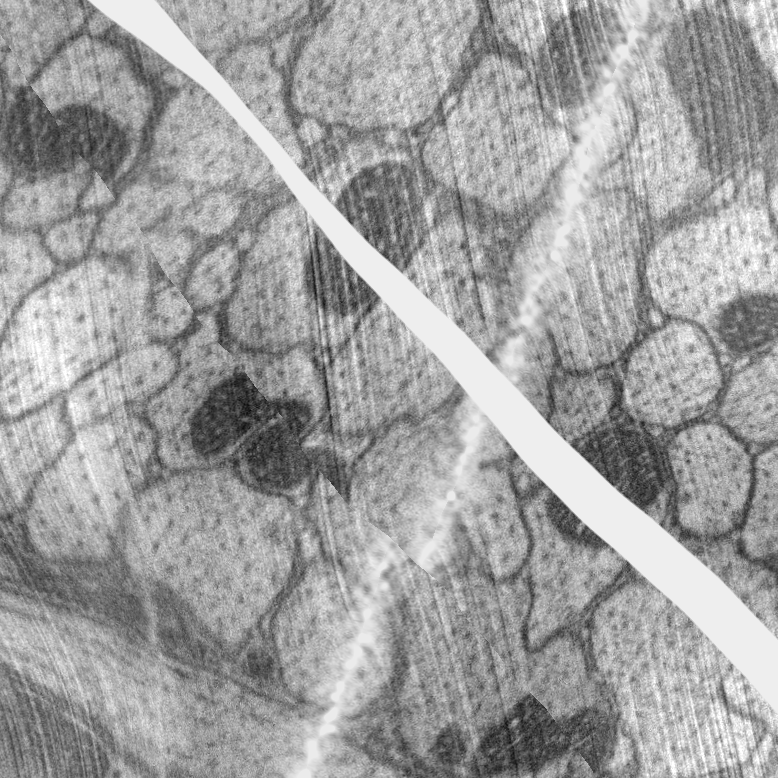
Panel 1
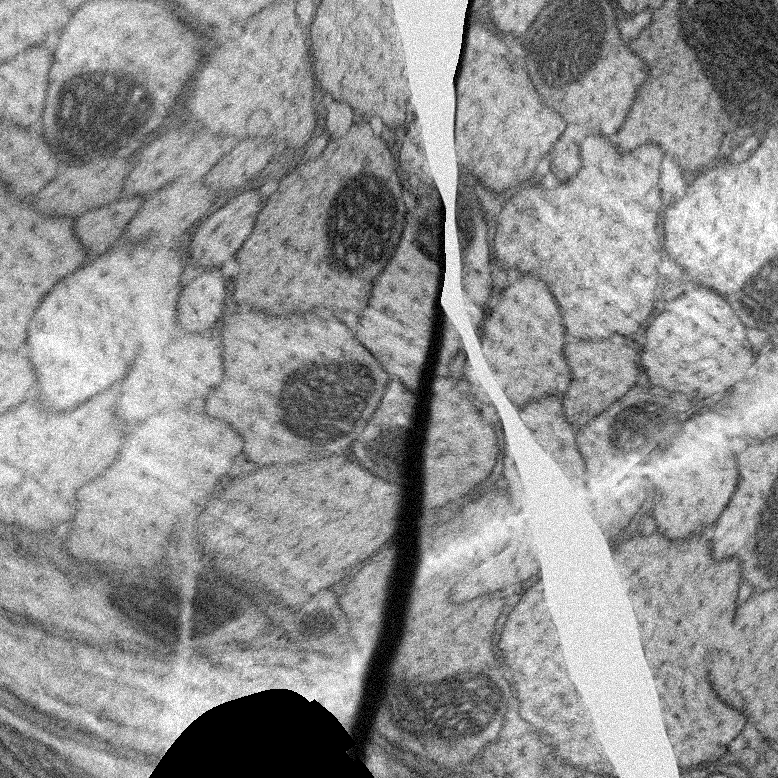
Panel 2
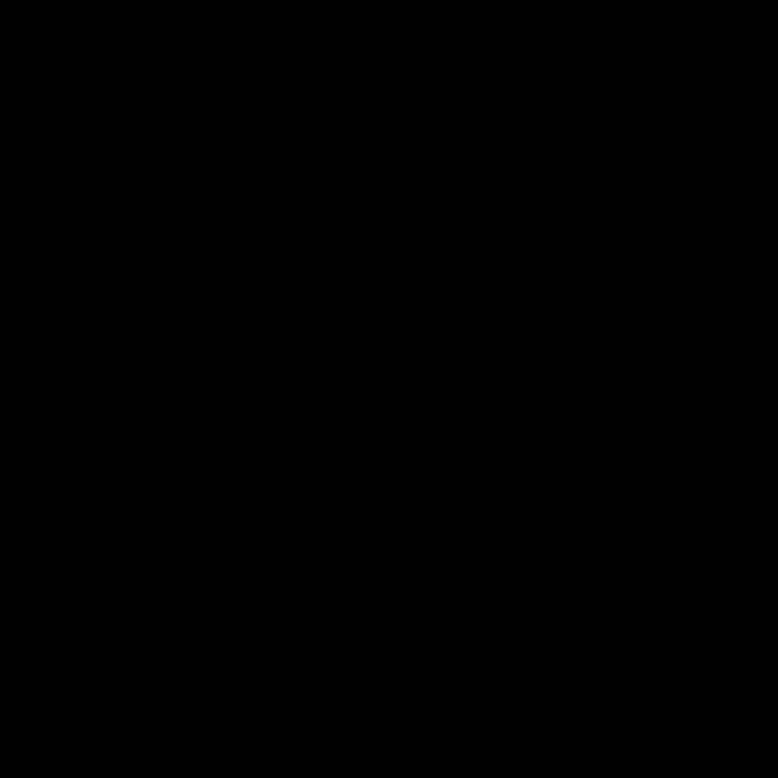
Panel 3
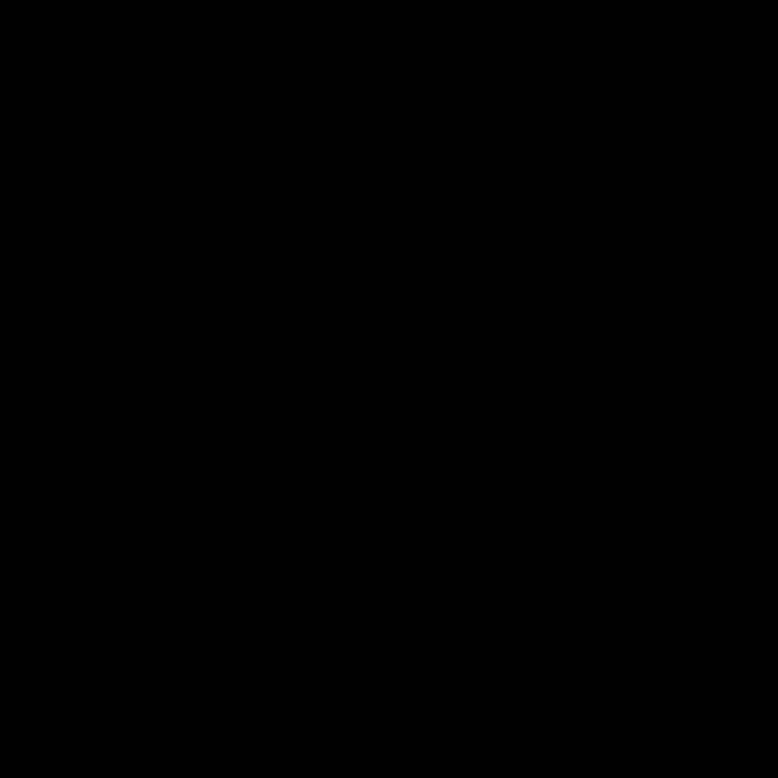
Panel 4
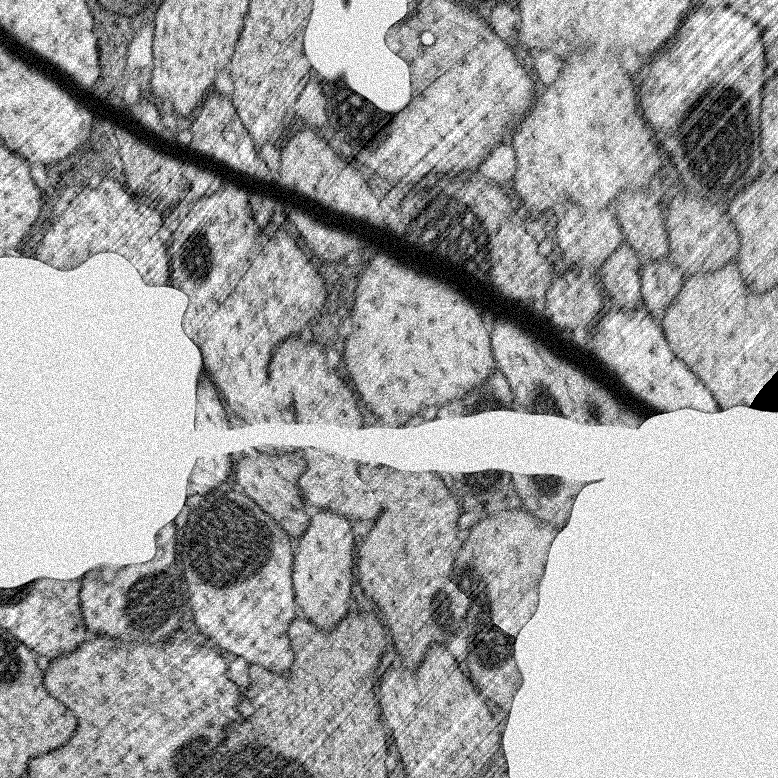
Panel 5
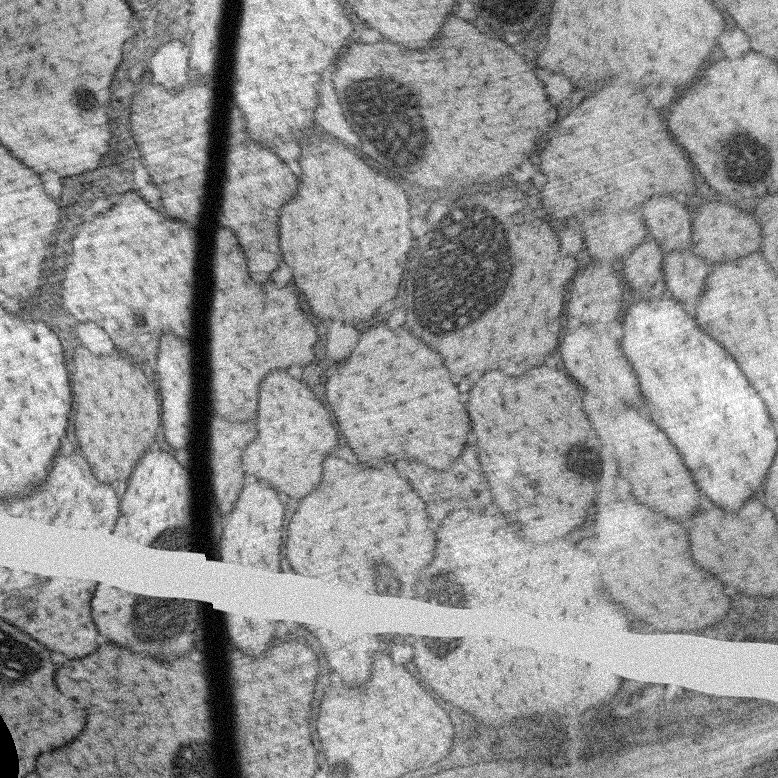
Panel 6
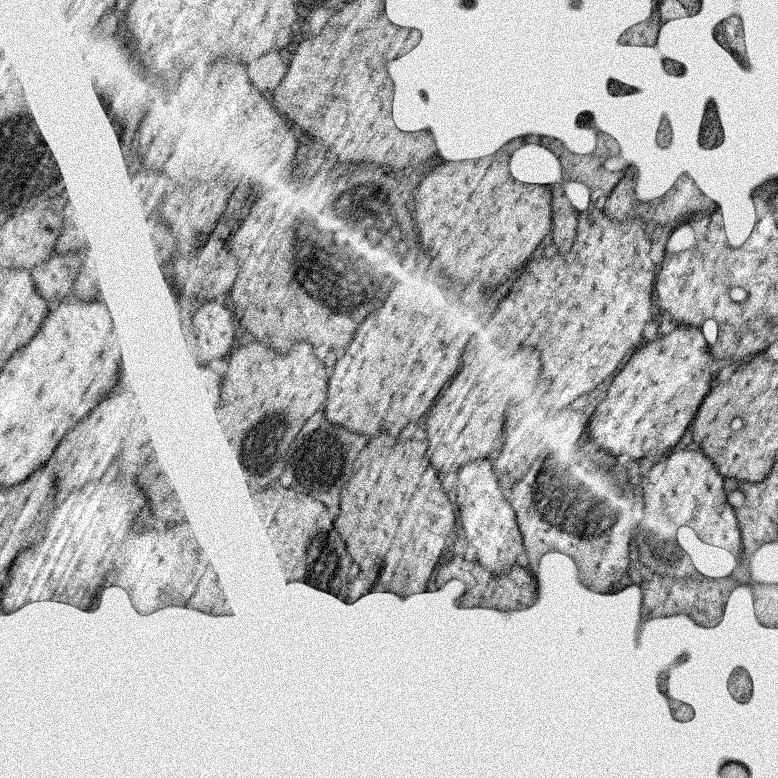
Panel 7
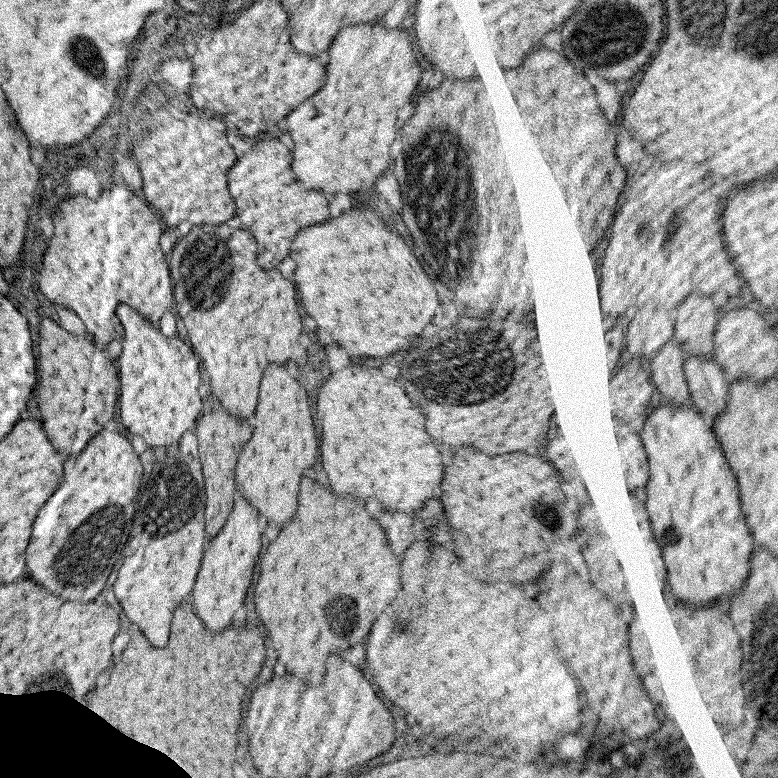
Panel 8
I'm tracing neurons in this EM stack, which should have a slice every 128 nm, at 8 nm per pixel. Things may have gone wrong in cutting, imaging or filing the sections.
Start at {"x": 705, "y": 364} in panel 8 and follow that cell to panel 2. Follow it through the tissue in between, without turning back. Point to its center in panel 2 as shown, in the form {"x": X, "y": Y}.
{"x": 98, "y": 227}

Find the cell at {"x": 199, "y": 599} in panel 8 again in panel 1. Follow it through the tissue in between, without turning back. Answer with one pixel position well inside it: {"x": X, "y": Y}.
{"x": 493, "y": 518}

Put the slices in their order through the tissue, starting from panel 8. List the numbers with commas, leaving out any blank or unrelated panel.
8, 6, 5, 7, 1, 2

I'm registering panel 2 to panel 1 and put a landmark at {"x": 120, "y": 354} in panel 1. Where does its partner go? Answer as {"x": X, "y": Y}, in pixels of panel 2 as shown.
{"x": 155, "y": 363}

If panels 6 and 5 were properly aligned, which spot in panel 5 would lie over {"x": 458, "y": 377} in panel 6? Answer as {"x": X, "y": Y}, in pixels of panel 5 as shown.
{"x": 489, "y": 324}

